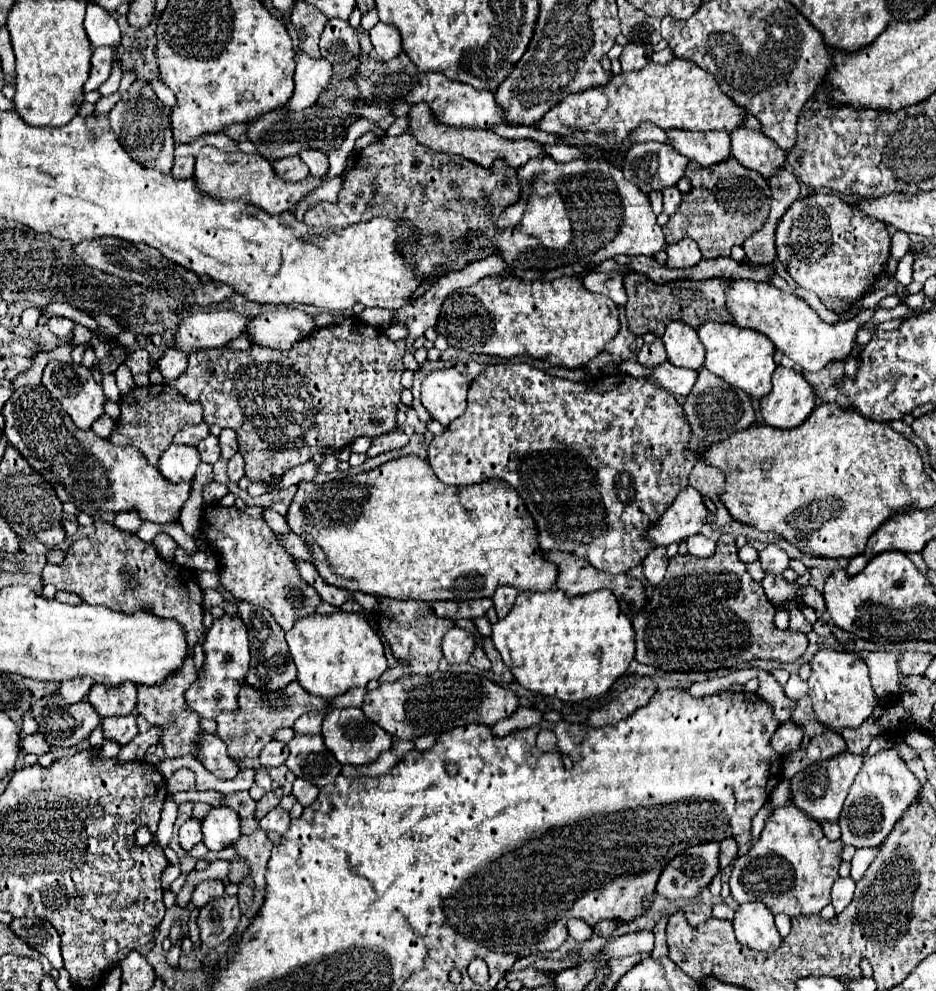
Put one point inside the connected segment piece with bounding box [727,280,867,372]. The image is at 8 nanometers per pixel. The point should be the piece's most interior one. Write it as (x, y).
(790, 323)

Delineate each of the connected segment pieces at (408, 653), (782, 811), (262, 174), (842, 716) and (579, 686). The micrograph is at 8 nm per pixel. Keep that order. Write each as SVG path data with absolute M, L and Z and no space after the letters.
M379 598L381 602L381 616L377 616L377 624L381 628L381 632L385 634L393 656L397 660L407 660L409 666L395 666L393 670L383 672L383 676L379 678L379 682L395 682L405 674L433 674L437 672L439 660L443 656L441 652L441 640L445 636L445 632L453 626L453 620L445 620L445 618L437 618L431 610L429 604L425 602L415 602L415 600L387 600L387 598Z
M785 804L771 812L761 838L747 856L735 860L729 878L731 896L737 904L763 902L773 914L819 914L831 902L829 892L839 878L841 846L841 840L827 840L811 816L805 816L805 812L793 804Z
M203 148L197 154L195 162L195 178L197 186L203 194L215 196L217 200L227 198L247 198L253 206L263 208L269 214L283 214L291 210L303 196L307 196L313 188L321 184L319 178L307 176L301 182L287 182L275 176L273 166L267 158L259 154L246 154L243 152L221 152L217 148Z
M823 648L813 656L811 666L813 674L807 680L807 684L817 720L825 728L835 732L841 732L845 728L859 728L871 716L877 700L867 674L867 664L861 658L857 658L857 654Z
M561 590L549 592L521 592L511 612L493 624L491 640L501 654L513 678L527 690L559 698L563 702L581 702L603 696L613 682L625 674L635 658L635 632L629 618L621 612L617 598L609 590L567 598Z

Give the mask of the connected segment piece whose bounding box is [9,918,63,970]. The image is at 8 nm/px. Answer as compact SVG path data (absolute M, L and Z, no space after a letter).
M15 918L9 928L31 948L35 948L39 954L49 958L55 970L63 968L63 958L59 950L59 934L57 930L41 920L41 918Z

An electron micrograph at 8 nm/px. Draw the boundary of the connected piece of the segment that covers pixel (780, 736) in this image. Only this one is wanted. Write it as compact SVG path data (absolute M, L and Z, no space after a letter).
M787 720L775 730L771 746L781 756L787 756L787 754L791 754L793 750L797 750L801 746L801 740L803 740L803 728L795 720Z

